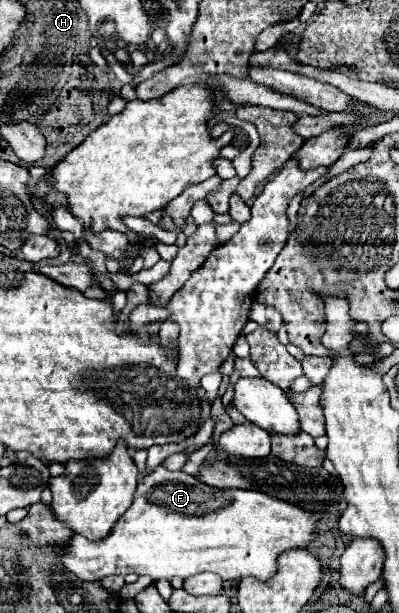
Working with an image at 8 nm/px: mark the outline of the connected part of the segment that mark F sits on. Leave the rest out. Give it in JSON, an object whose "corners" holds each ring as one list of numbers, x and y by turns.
{"corners":[[160,465,152,473,144,475,144,479,140,479,134,493,134,503,104,539,90,541,82,535,72,535,66,545,42,545,38,547,38,551,56,555,60,563,82,581,100,581,112,575,126,577,128,573,148,575,154,581,172,577,188,579,206,571,216,573,218,577,228,581,248,575,266,581,272,573,276,573,276,557,280,553,292,547,306,547,312,539,314,521,302,507,292,507,292,503,284,503,258,491,206,487,206,483,200,483,200,479,194,475,188,475,184,471,168,471]]}

